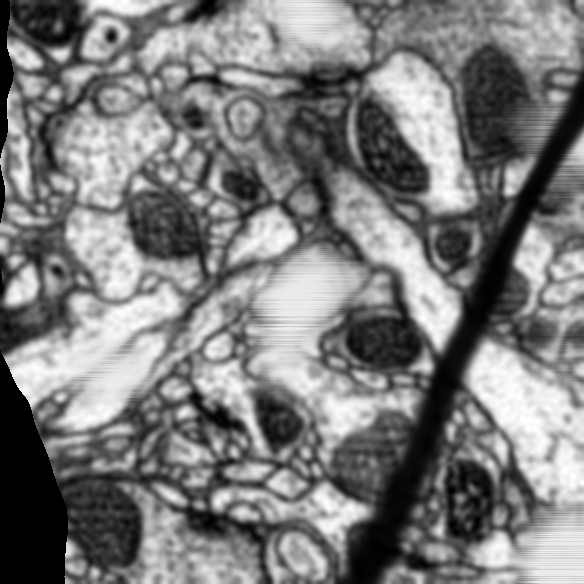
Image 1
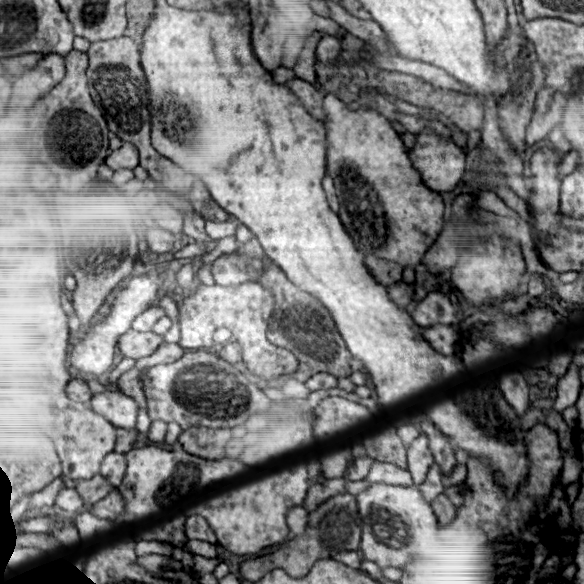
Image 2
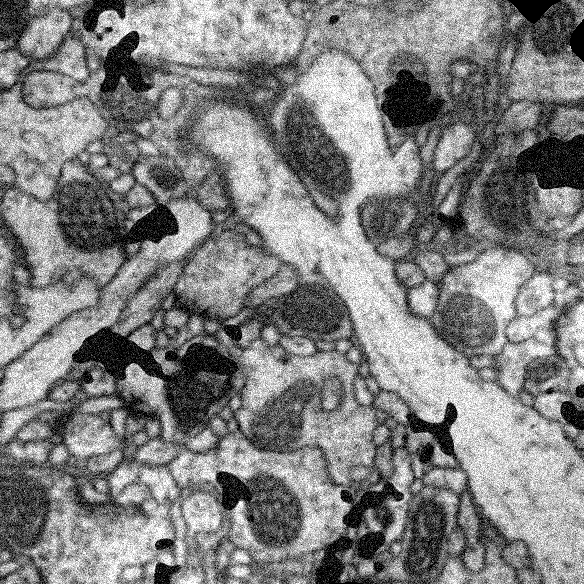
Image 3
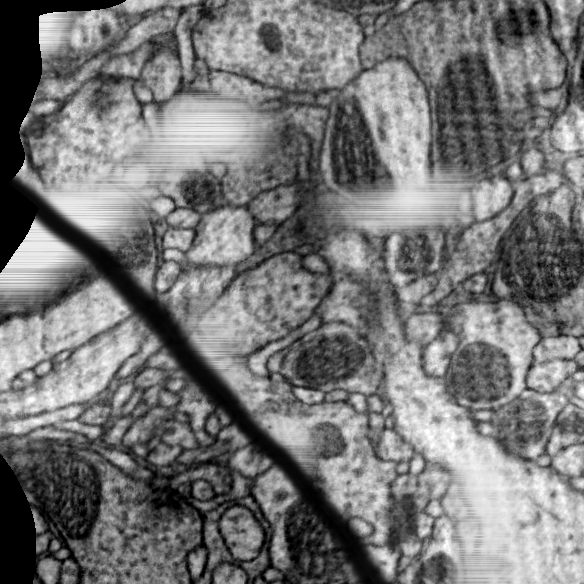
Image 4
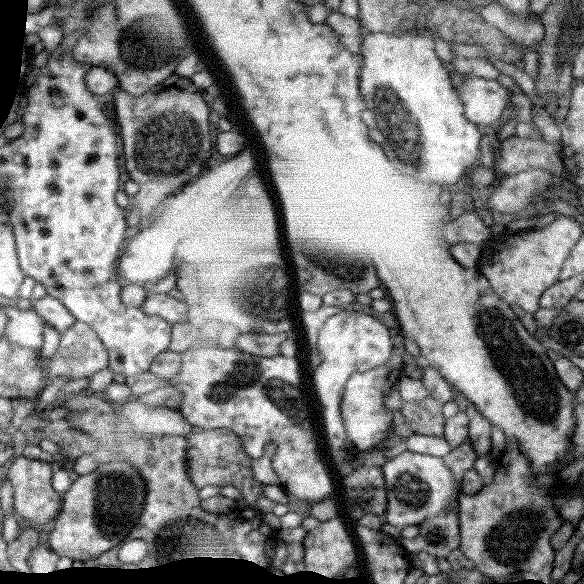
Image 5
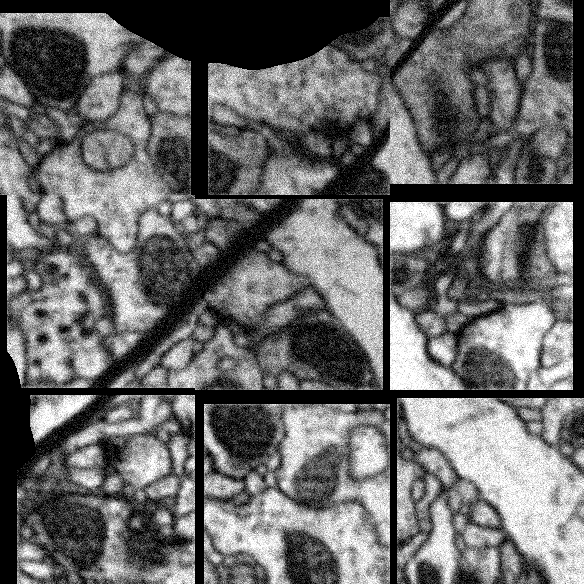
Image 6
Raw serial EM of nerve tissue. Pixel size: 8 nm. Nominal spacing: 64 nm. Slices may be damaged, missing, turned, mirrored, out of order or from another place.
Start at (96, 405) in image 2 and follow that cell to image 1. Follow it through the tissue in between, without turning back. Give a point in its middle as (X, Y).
(175, 390)

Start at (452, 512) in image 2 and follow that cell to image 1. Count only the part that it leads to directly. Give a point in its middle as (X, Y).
(500, 519)

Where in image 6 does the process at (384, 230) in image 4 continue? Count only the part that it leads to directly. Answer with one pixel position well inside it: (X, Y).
(355, 221)

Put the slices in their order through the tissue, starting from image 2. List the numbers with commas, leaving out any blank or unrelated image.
2, 5, 6, 3, 1, 4

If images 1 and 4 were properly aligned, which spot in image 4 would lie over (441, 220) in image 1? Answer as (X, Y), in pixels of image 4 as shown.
(405, 238)

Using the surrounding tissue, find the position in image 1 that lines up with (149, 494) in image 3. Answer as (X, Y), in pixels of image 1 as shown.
(254, 514)

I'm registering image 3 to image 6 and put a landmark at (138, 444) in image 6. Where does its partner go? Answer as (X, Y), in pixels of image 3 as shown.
(80, 420)

